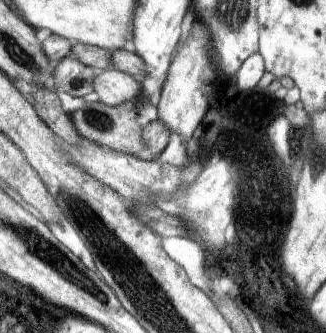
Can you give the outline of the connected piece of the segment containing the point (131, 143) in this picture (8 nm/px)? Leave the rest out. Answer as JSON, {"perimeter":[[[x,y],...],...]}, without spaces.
{"perimeter":[[[88,102],[84,108],[72,112],[72,120],[76,130],[84,136],[97,142],[100,146],[106,146],[112,150],[137,155],[138,152],[148,150],[148,144],[144,140],[144,129],[138,124],[138,114],[134,105],[110,106],[102,102]]]}

